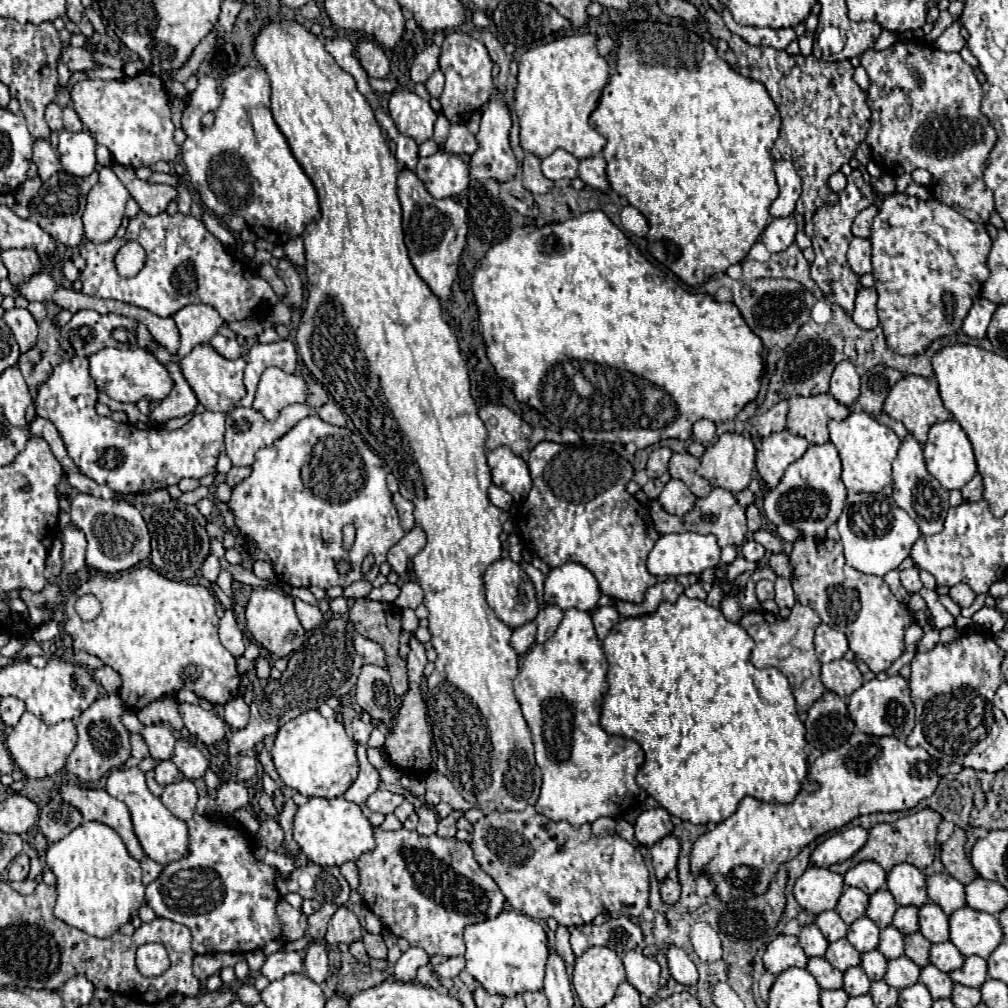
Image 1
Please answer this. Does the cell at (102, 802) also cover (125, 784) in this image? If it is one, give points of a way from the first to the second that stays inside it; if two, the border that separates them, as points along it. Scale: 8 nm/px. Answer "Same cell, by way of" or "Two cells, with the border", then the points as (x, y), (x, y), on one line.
Two cells, with the border (105, 788), (113, 798), (127, 805), (131, 813), (135, 836), (137, 836), (137, 840), (141, 843), (145, 856)

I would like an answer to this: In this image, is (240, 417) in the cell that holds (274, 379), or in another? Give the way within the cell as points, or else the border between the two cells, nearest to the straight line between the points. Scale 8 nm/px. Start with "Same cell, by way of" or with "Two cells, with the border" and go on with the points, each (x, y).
Two cells, with the border (252, 407), (255, 410), (258, 410), (267, 420), (274, 422), (279, 417), (279, 414), (283, 411), (283, 408), (286, 408), (291, 404), (306, 403)

